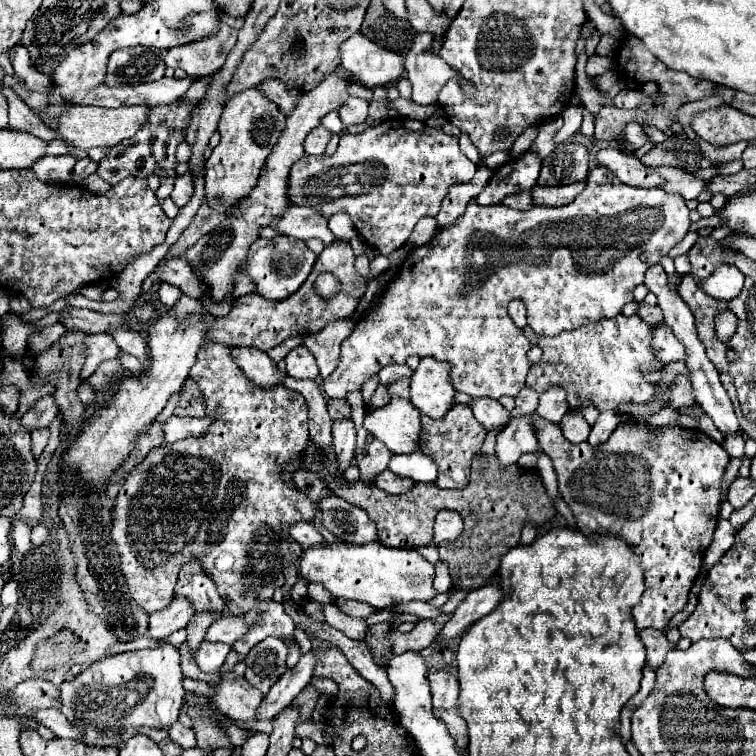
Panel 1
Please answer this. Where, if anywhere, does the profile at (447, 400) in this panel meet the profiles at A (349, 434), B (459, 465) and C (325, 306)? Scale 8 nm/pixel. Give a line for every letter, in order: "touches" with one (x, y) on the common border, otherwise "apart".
A: apart
B: touches (437, 418)
C: apart

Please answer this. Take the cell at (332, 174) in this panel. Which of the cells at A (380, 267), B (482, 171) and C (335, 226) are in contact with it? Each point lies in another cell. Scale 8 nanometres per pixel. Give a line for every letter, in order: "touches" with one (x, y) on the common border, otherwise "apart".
A: touches (383, 254)
B: touches (452, 186)
C: touches (349, 216)

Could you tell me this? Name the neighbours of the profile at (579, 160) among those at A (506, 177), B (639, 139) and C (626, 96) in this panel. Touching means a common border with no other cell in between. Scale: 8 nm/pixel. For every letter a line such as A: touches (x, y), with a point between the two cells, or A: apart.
A: touches (538, 172)
B: apart
C: apart

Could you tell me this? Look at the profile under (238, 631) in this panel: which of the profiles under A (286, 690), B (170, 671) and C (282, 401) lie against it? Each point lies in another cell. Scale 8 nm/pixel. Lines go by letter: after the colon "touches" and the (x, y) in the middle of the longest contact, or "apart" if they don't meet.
A: apart
B: apart
C: touches (234, 614)

